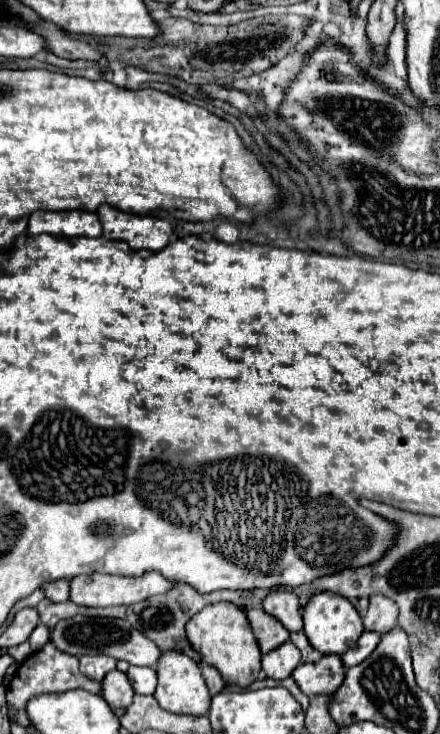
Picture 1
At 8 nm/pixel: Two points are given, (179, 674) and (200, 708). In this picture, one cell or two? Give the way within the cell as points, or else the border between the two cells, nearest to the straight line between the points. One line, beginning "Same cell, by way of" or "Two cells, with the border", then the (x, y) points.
Same cell, by way of (191, 702)

